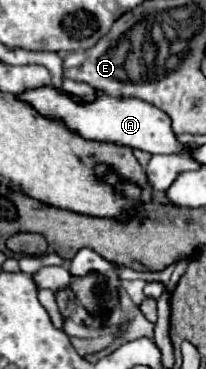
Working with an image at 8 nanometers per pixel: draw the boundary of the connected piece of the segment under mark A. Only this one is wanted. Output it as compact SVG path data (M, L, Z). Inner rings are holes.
M54 85L26 89L18 93L16 99L30 105L38 115L52 121L60 121L64 127L68 127L68 131L80 135L86 141L114 143L120 147L140 149L148 153L174 153L174 151L190 149L188 145L182 145L176 141L176 135L170 131L168 115L142 99L112 97L104 91L96 91L94 101L86 101L84 97L80 101L74 101L68 93L64 93L62 89L56 89Z

